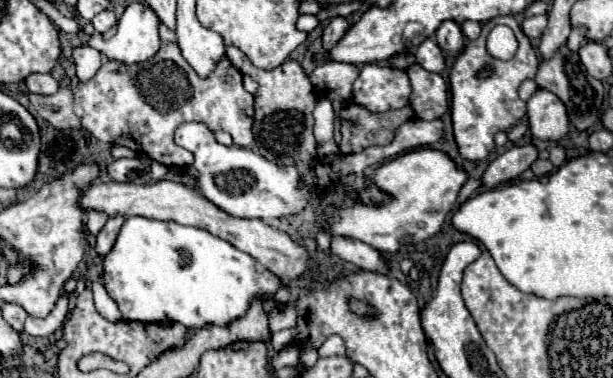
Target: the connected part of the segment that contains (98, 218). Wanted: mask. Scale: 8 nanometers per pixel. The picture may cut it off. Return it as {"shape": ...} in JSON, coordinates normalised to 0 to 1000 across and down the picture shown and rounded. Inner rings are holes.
{"shape":[[[144,556],[144,587],[140,587],[140,598],[144,598],[147,619],[153,619],[153,624],[157,624],[157,619],[166,608],[166,598],[173,593],[173,582],[176,582],[176,566],[173,566],[173,561]]]}

